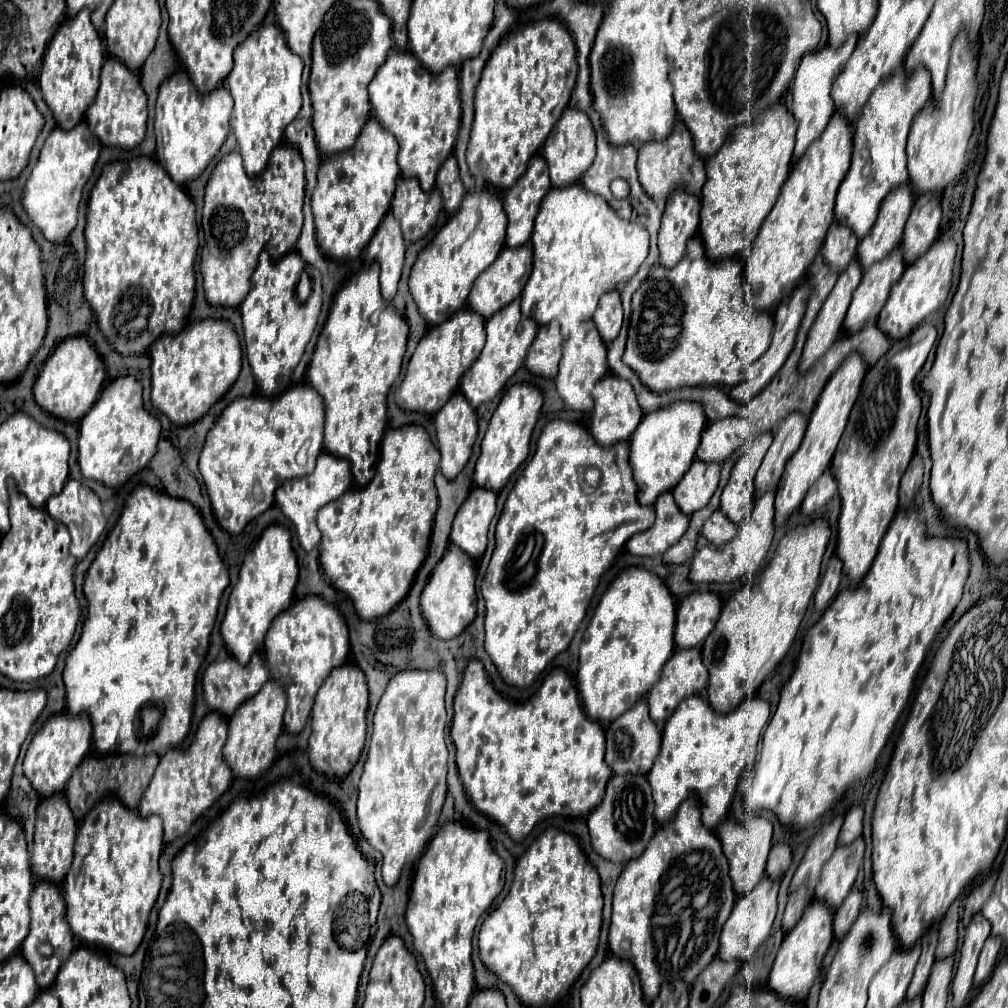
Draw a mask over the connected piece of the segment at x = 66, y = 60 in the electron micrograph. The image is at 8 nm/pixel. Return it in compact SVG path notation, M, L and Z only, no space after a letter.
M80 10L76 16L66 18L62 26L56 30L54 38L50 40L44 54L44 64L42 64L38 84L48 108L52 110L62 130L74 128L76 122L84 118L86 108L90 106L90 102L94 100L94 94L98 92L98 86L100 86L98 76L100 76L104 58L106 56L104 56L102 40L98 36L98 30L90 22L88 10Z

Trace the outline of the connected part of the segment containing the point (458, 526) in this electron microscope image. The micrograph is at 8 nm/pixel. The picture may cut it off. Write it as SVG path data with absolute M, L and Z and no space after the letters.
M472 488L464 504L460 506L450 542L462 548L468 556L480 558L488 544L488 526L496 510L496 492L488 488Z

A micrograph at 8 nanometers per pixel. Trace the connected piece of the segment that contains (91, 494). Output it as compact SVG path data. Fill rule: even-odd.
M72 478L64 484L60 494L54 494L54 496L48 498L46 512L54 520L60 520L60 522L66 524L66 528L70 532L70 538L72 538L70 554L76 556L78 560L86 556L86 552L94 546L94 542L100 538L100 534L106 528L106 518L102 514L102 504L100 504L100 498L96 496L96 492L92 488L88 488L88 486L84 486L82 482L72 480Z

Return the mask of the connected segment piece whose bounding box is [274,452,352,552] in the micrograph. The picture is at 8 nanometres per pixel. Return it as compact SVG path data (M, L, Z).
M322 452L316 460L316 466L310 474L302 476L302 478L294 478L284 482L284 486L280 486L276 490L276 504L280 506L280 510L284 512L286 518L292 520L296 534L298 534L298 542L300 546L310 552L312 548L316 548L320 544L320 530L314 522L314 512L318 508L322 508L326 502L332 502L336 498L340 498L352 484L352 474L350 474L350 464L344 458L336 458L328 452Z

